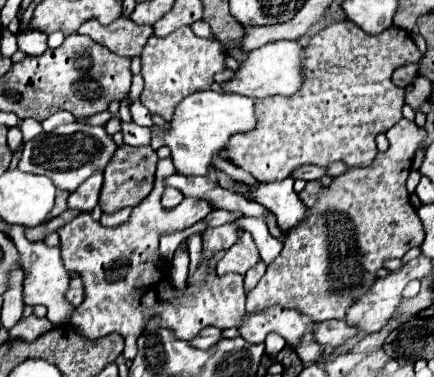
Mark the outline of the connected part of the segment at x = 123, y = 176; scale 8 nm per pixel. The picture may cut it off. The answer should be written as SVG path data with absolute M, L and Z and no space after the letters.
M119 146L117 152L113 154L113 160L109 162L109 168L105 168L105 180L103 180L103 188L101 188L101 196L99 196L101 210L107 214L113 214L127 206L133 208L145 196L149 196L149 192L153 190L153 182L155 182L157 160L159 158L151 146L139 146L139 148Z

